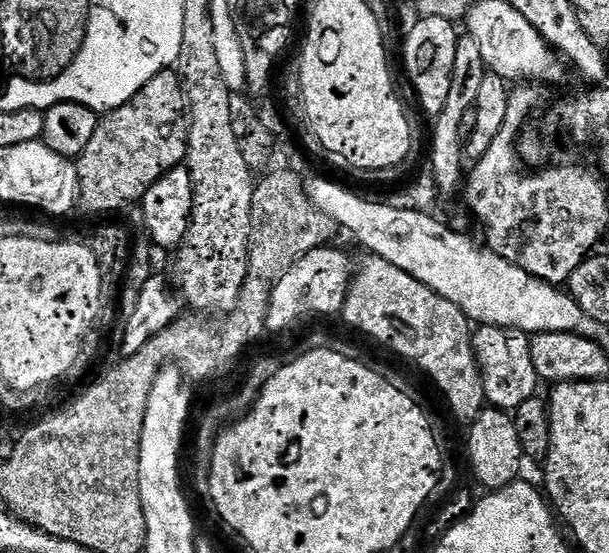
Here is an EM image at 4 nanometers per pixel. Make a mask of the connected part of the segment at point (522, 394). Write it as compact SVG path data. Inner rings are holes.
M478 325L473 330L474 359L482 376L486 400L493 408L512 411L524 399L539 392L540 380L532 367L530 338L531 334L512 327Z

